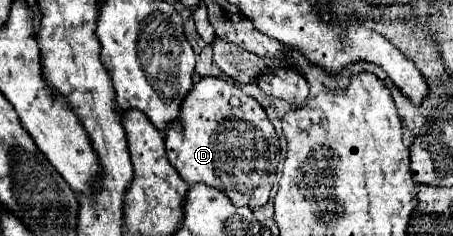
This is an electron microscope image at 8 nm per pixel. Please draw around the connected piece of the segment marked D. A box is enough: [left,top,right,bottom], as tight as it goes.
[164,77,280,209]

